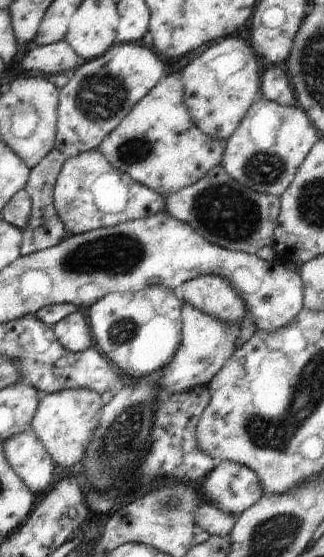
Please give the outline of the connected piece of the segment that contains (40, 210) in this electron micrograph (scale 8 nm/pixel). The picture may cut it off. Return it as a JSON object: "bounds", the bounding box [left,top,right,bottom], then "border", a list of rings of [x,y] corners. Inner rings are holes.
{"bounds":[20,148,68,257],"border":[[[54,148],[50,153],[46,154],[46,157],[42,161],[38,162],[38,165],[35,165],[30,170],[25,190],[31,199],[31,214],[26,229],[22,230],[23,241],[20,247],[20,255],[22,257],[48,249],[49,247],[54,247],[68,236],[67,229],[64,227],[62,221],[60,221],[58,213],[56,213],[53,200],[53,187],[64,165],[64,161],[64,155],[58,149]]]}

